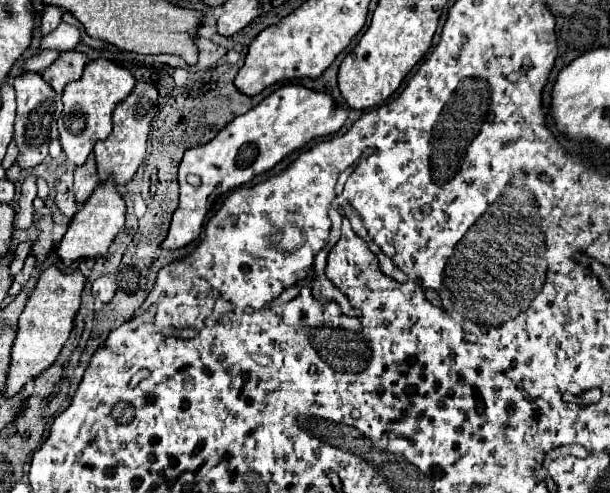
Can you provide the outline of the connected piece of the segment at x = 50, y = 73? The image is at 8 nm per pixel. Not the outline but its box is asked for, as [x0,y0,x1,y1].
[43,52,87,94]

